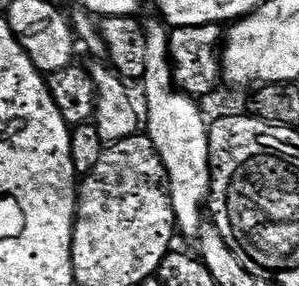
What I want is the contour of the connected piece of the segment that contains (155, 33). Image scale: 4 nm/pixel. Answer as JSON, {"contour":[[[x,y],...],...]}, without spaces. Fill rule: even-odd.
{"contour":[[[161,18],[145,20],[147,47],[144,49],[144,77],[140,87],[146,94],[146,111],[144,107],[144,131],[149,135],[152,145],[156,145],[156,153],[166,170],[166,182],[174,210],[174,221],[179,236],[187,235],[190,241],[197,240],[198,230],[204,222],[204,208],[210,193],[210,129],[208,119],[202,116],[191,96],[183,95],[174,81],[174,71],[170,68],[170,31]]]}

